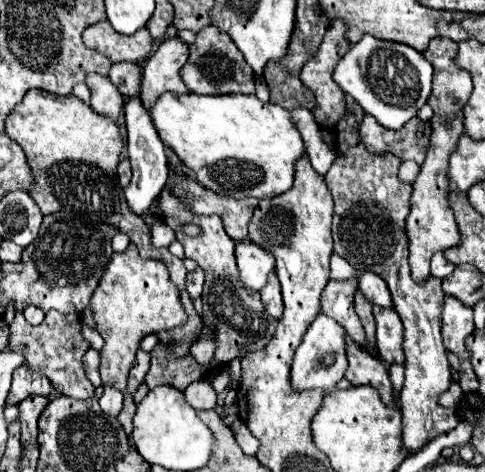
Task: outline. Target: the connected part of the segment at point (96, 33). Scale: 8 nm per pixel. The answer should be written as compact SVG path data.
M106 19L86 27L82 33L82 41L86 47L106 55L112 63L114 61L142 63L144 59L148 59L152 51L152 37L146 27L136 31L132 37L126 37L116 33Z

